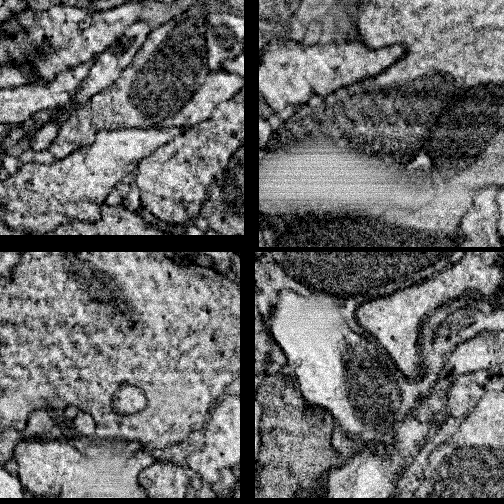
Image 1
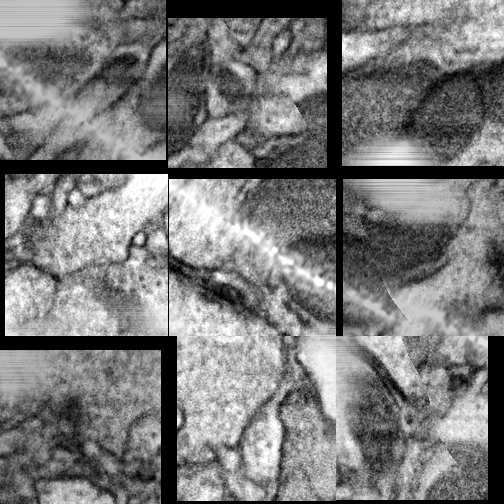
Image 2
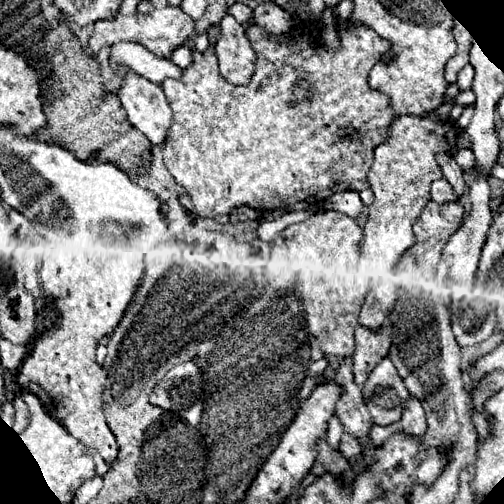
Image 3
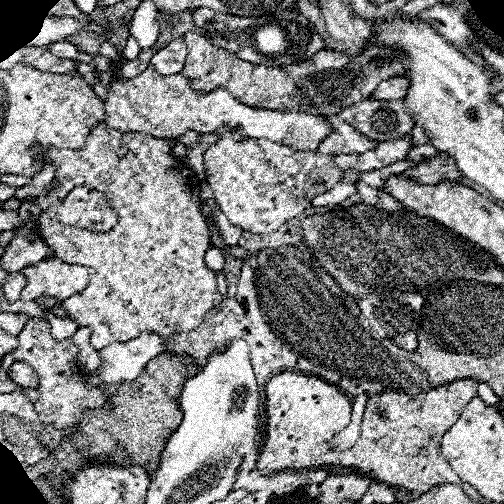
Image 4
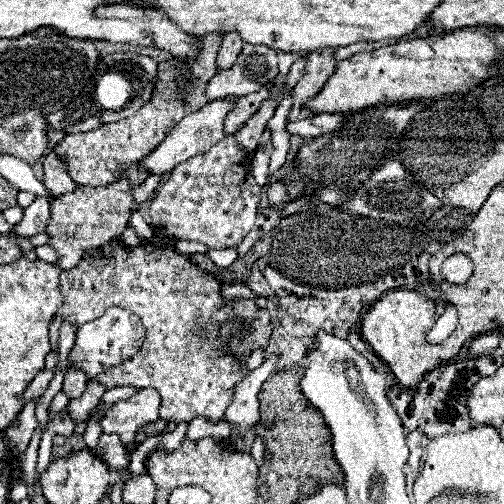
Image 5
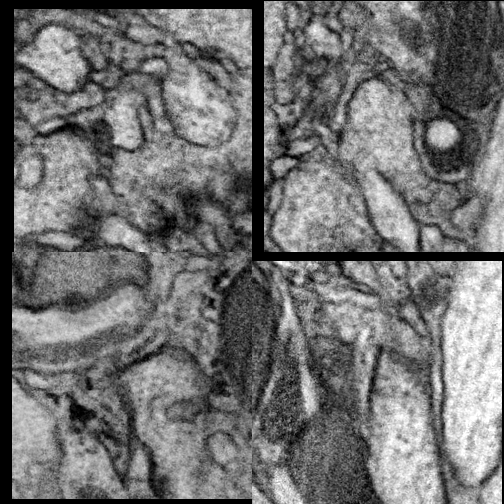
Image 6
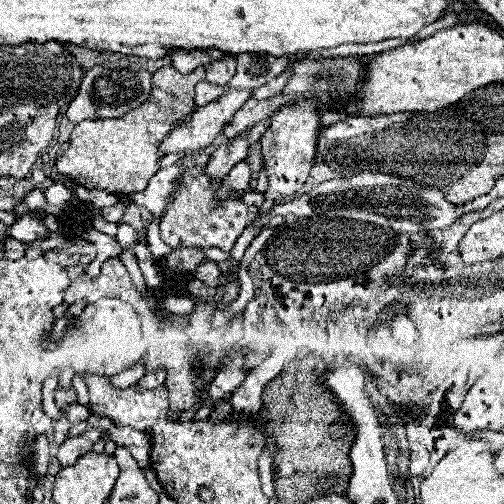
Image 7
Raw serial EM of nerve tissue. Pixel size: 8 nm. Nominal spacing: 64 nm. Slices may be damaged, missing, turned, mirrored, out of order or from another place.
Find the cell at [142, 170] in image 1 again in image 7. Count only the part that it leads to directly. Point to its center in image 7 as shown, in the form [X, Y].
[195, 217]

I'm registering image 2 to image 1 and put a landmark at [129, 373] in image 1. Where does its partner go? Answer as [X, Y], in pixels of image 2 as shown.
[150, 410]

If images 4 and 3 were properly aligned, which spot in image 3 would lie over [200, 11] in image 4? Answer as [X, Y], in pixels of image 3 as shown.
[487, 225]

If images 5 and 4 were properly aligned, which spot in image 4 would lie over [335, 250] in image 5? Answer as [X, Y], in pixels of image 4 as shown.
[311, 310]

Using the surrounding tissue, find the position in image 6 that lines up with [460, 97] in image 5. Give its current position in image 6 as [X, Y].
[376, 487]

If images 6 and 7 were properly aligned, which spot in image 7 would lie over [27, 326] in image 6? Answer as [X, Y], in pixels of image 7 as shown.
[368, 477]

